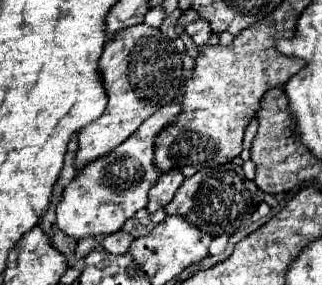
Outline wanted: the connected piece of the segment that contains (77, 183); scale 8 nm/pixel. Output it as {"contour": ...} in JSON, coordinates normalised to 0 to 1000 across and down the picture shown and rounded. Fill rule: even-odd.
{"contour":[[[556,351],[500,379],[481,407],[463,407],[432,456],[419,456],[351,533],[314,547],[314,561],[276,568],[239,618],[202,653],[196,695],[177,716],[177,793],[227,828],[332,828],[382,800],[413,751],[457,723],[457,674],[488,639],[494,596],[475,582],[475,491],[481,477],[543,421],[556,400]]]}

